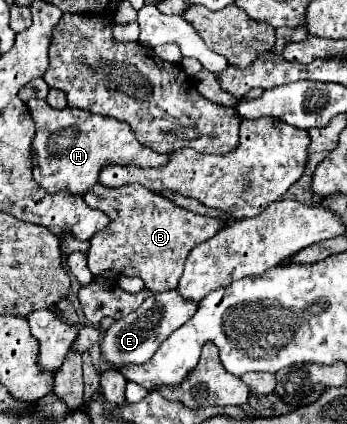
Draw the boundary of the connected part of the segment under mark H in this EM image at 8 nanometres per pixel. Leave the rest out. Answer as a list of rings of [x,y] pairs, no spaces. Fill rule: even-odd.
[[[43,99],[27,101],[29,113],[37,125],[33,139],[33,179],[49,191],[69,189],[75,195],[85,195],[91,185],[97,183],[99,171],[105,163],[135,163],[135,165],[163,165],[167,155],[145,149],[135,139],[131,127],[123,121],[115,121],[105,115],[93,115],[83,109],[53,109]]]

